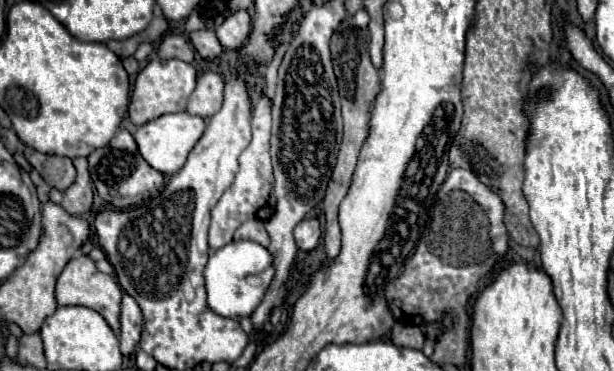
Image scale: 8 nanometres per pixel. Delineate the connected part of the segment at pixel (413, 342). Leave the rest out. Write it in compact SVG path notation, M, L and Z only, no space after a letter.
M395 324L391 330L391 340L397 346L407 346L407 348L417 348L421 350L425 344L425 334L421 332L419 326L409 326L409 324Z

